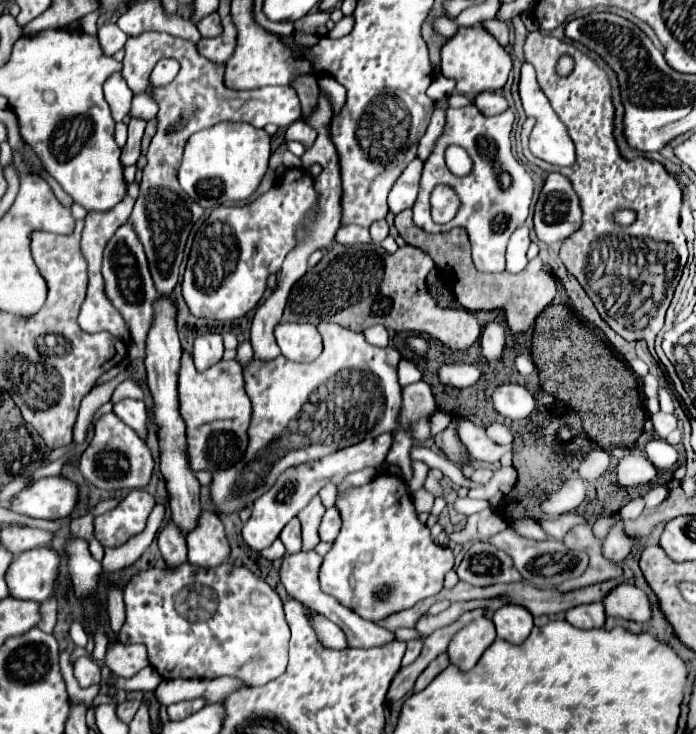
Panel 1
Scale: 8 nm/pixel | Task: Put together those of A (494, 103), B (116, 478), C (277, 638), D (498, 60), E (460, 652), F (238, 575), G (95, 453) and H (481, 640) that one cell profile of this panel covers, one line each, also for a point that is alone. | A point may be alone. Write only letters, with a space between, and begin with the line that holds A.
A
B G
C F
D
E H

